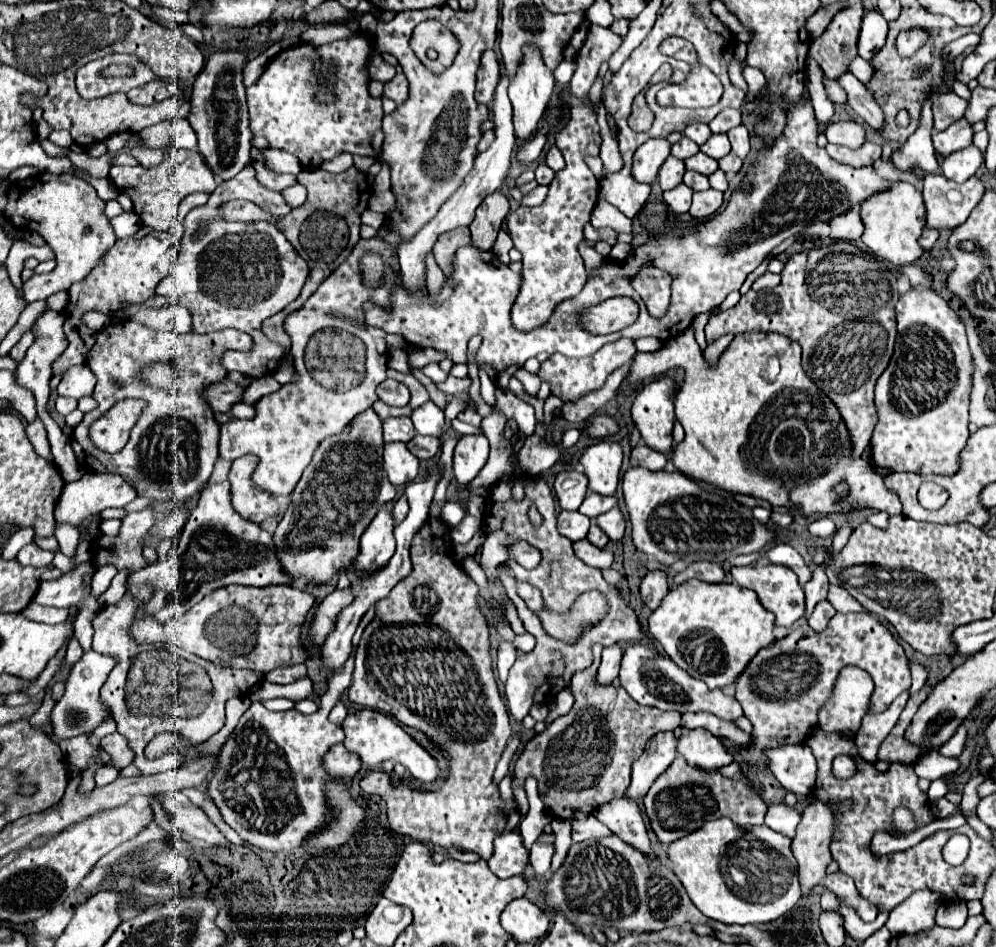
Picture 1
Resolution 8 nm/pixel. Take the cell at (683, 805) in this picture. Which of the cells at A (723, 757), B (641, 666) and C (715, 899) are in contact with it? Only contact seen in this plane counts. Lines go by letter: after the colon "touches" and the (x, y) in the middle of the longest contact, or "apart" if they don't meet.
A: touches (695, 766)
B: apart
C: touches (712, 820)

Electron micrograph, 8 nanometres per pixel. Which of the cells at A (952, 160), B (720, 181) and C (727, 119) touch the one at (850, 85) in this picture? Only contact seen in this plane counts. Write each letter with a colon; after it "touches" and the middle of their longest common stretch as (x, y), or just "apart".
A: apart
B: apart
C: apart

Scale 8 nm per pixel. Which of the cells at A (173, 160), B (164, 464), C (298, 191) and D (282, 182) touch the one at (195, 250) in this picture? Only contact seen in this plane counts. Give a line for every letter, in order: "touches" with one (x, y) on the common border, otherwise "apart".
A: touches (215, 188)
B: touches (229, 349)
C: touches (285, 200)
D: touches (259, 181)

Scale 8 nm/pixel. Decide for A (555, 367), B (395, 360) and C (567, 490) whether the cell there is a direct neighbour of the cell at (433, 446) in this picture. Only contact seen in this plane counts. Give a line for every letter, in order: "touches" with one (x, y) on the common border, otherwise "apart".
A: apart
B: apart
C: apart

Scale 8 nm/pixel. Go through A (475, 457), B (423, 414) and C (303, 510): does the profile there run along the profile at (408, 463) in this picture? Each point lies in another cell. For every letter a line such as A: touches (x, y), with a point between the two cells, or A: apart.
A: apart
B: apart
C: touches (383, 467)

